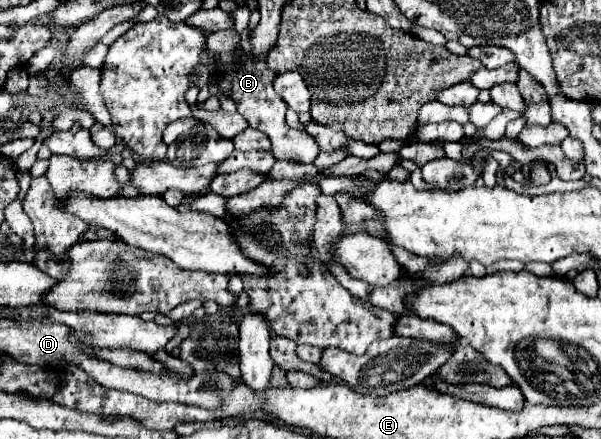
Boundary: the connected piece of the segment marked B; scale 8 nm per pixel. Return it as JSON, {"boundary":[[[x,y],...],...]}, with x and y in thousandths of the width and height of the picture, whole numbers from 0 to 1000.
{"boundary":[[[396,125],[386,144],[369,153],[369,207],[376,221],[393,230],[396,257],[416,280],[419,294],[429,294],[443,303],[453,321],[453,353],[459,362],[493,362],[502,371],[522,371],[522,362],[532,353],[532,330],[526,317],[499,294],[483,294],[474,271],[478,239],[463,221],[463,212],[453,198],[453,180],[459,175],[456,162],[446,157],[443,139],[423,139],[409,125]]]}

